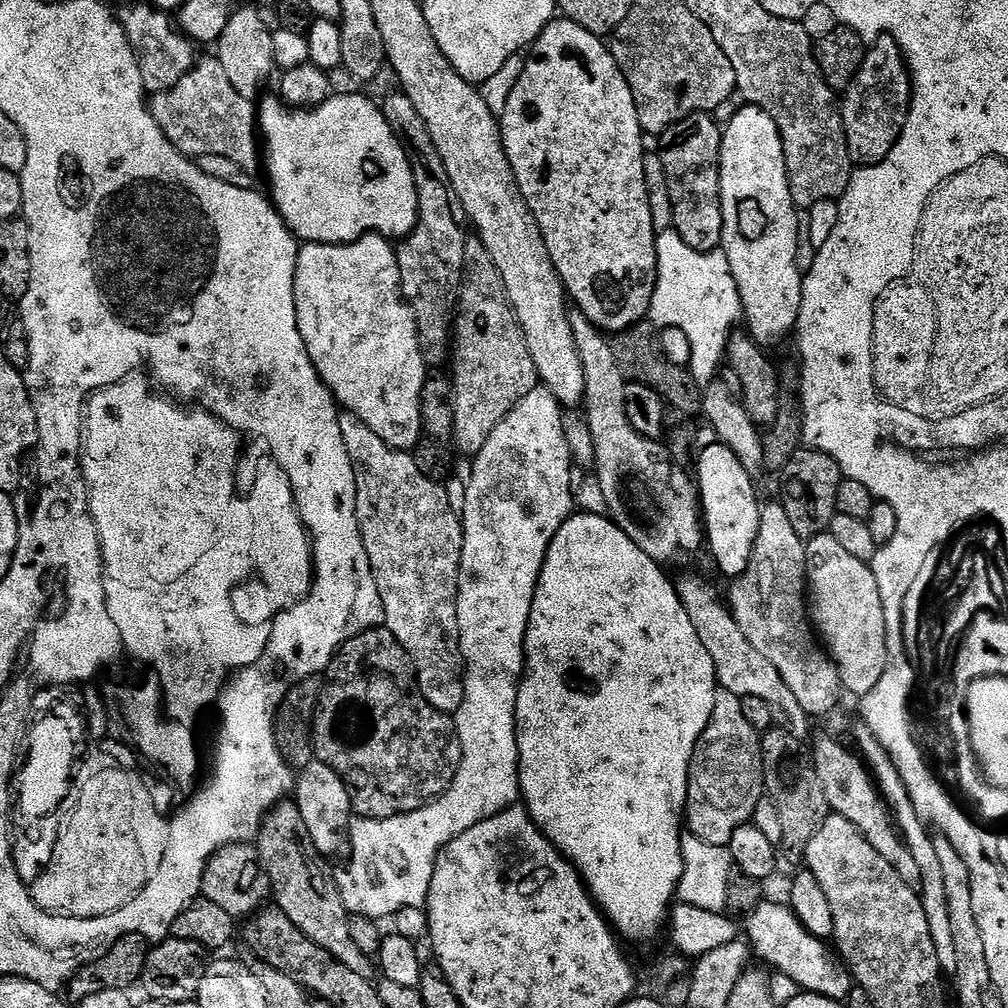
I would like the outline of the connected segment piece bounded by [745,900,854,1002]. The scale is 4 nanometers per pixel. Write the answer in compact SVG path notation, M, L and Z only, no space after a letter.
M761 901L747 919L746 930L753 953L770 964L777 973L789 976L801 991L818 993L822 997L847 1001L854 987L852 973L839 955L825 942L805 930L790 906Z

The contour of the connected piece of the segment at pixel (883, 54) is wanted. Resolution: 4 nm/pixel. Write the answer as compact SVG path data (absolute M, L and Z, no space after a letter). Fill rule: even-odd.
M879 36L877 40L871 41L865 51L862 66L843 92L842 103L839 105L846 130L846 146L853 165L881 164L890 150L894 150L911 108L912 77L908 74L904 55L892 36Z

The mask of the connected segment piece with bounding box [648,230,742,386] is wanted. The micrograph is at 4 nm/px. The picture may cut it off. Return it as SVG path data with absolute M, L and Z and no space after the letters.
M675 230L657 235L656 253L656 289L648 316L656 328L677 328L686 334L686 338L690 338L692 379L700 386L707 386L717 379L728 350L728 339L742 320L740 295L732 277L730 262L723 250L690 250Z

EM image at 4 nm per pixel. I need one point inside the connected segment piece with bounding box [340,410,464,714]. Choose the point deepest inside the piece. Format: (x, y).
(414, 536)

